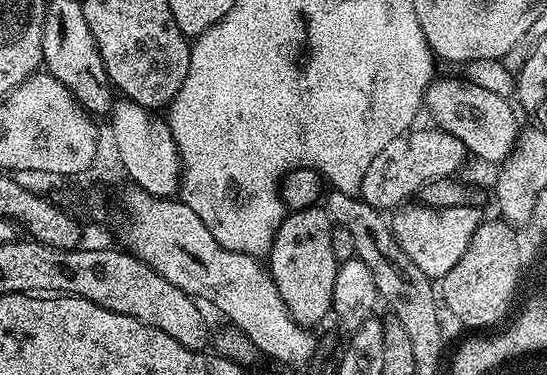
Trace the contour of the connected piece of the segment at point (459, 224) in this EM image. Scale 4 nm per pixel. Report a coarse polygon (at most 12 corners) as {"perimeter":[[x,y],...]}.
{"perimeter":[[402,205],[394,240],[430,280],[444,278],[481,227],[475,206]]}

